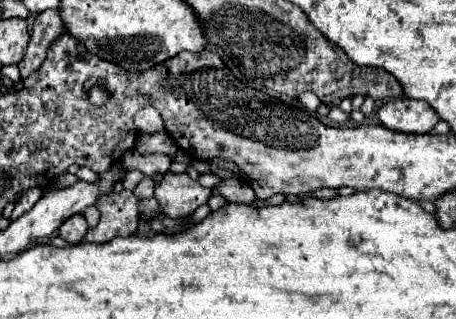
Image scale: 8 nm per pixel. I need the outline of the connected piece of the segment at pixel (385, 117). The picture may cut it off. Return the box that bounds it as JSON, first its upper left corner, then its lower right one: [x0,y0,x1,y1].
[378,98,440,134]

